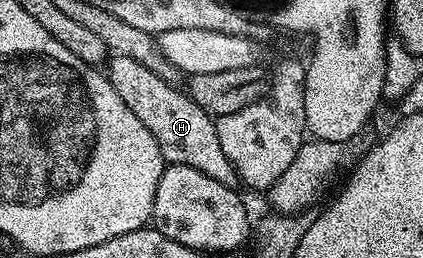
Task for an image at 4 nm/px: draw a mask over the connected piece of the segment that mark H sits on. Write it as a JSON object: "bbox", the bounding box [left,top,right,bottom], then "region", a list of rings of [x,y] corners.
{"bbox":[105,56,240,188],"region":[[[111,56],[105,75],[111,81],[113,90],[121,94],[121,102],[125,102],[125,106],[141,118],[141,126],[153,134],[167,164],[193,166],[193,170],[201,170],[201,174],[209,174],[209,178],[230,188],[240,183],[233,162],[229,162],[229,158],[225,158],[225,150],[221,150],[215,120],[205,114],[205,110],[201,110],[201,106],[197,106],[197,102],[193,102],[182,87],[165,82],[153,74],[153,70],[141,66],[141,62],[133,62],[133,58],[124,56]]]}

